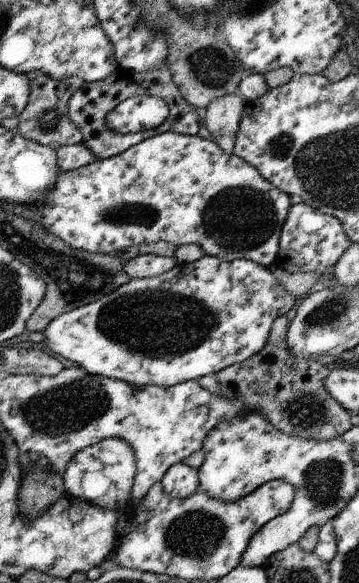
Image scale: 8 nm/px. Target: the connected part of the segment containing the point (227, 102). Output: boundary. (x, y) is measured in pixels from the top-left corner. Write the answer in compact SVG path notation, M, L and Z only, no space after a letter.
M239 93L214 99L205 109L203 122L211 133L211 139L228 154L232 149L247 103Z

